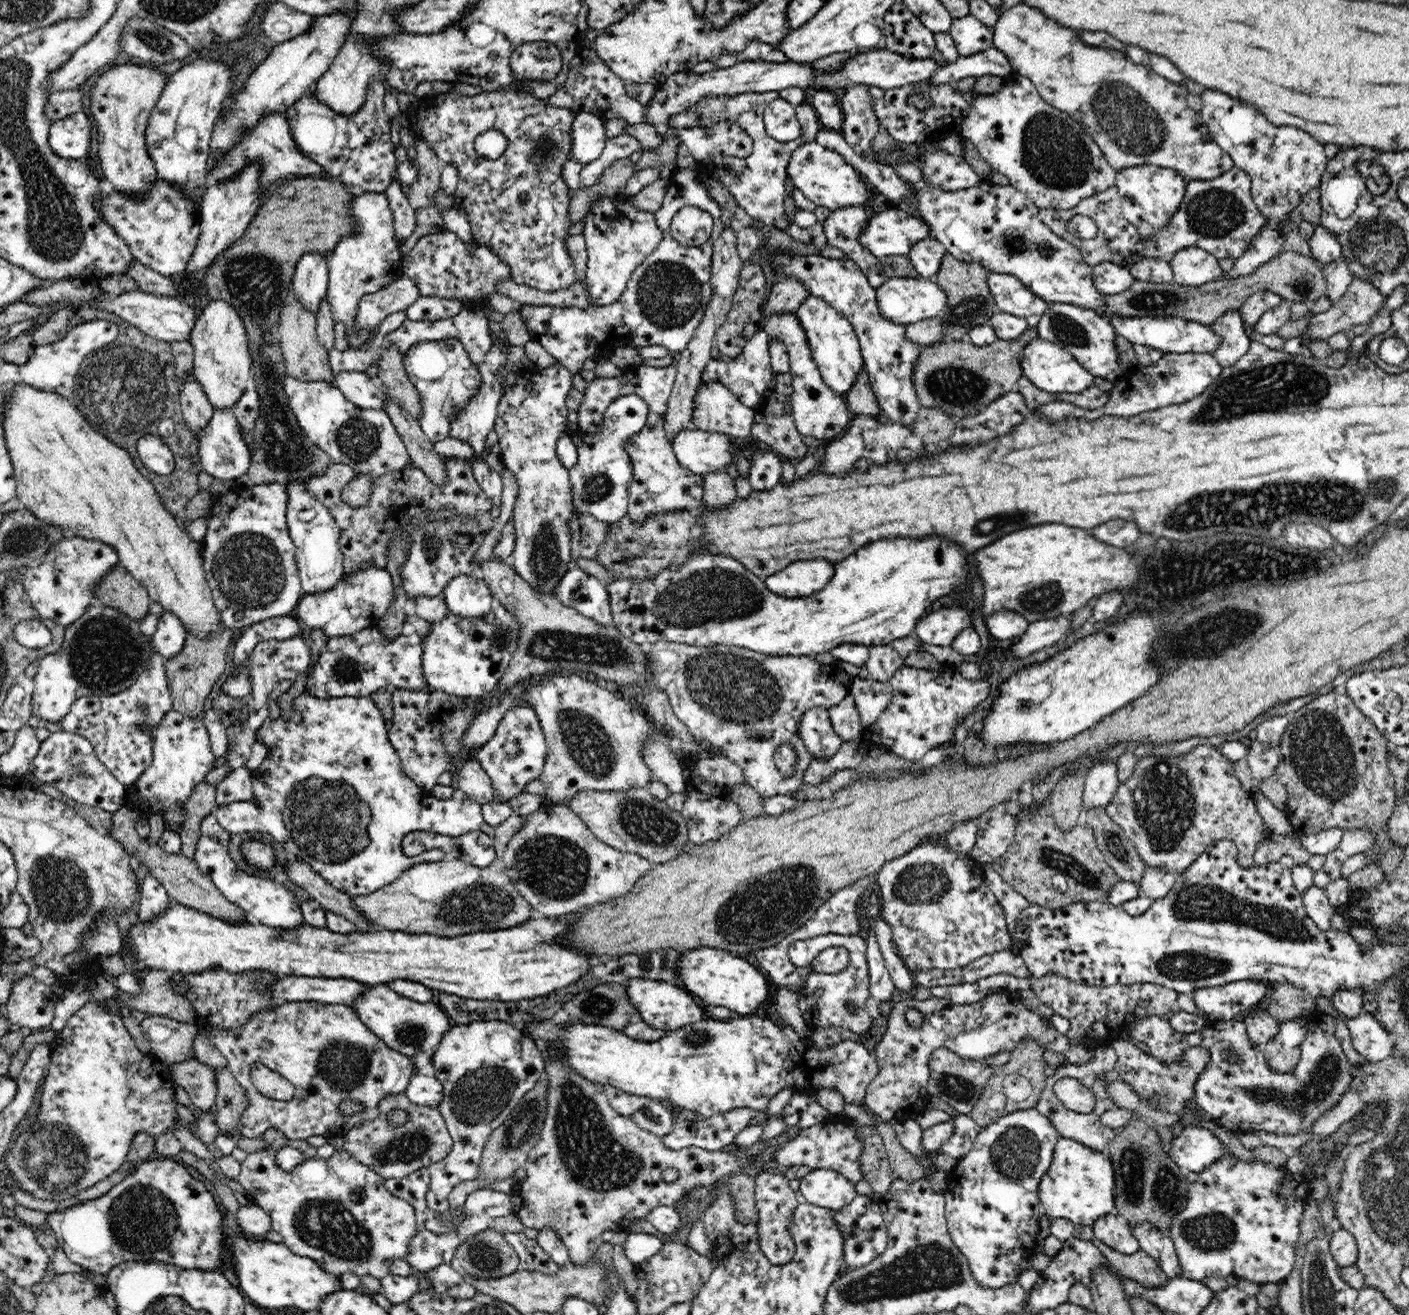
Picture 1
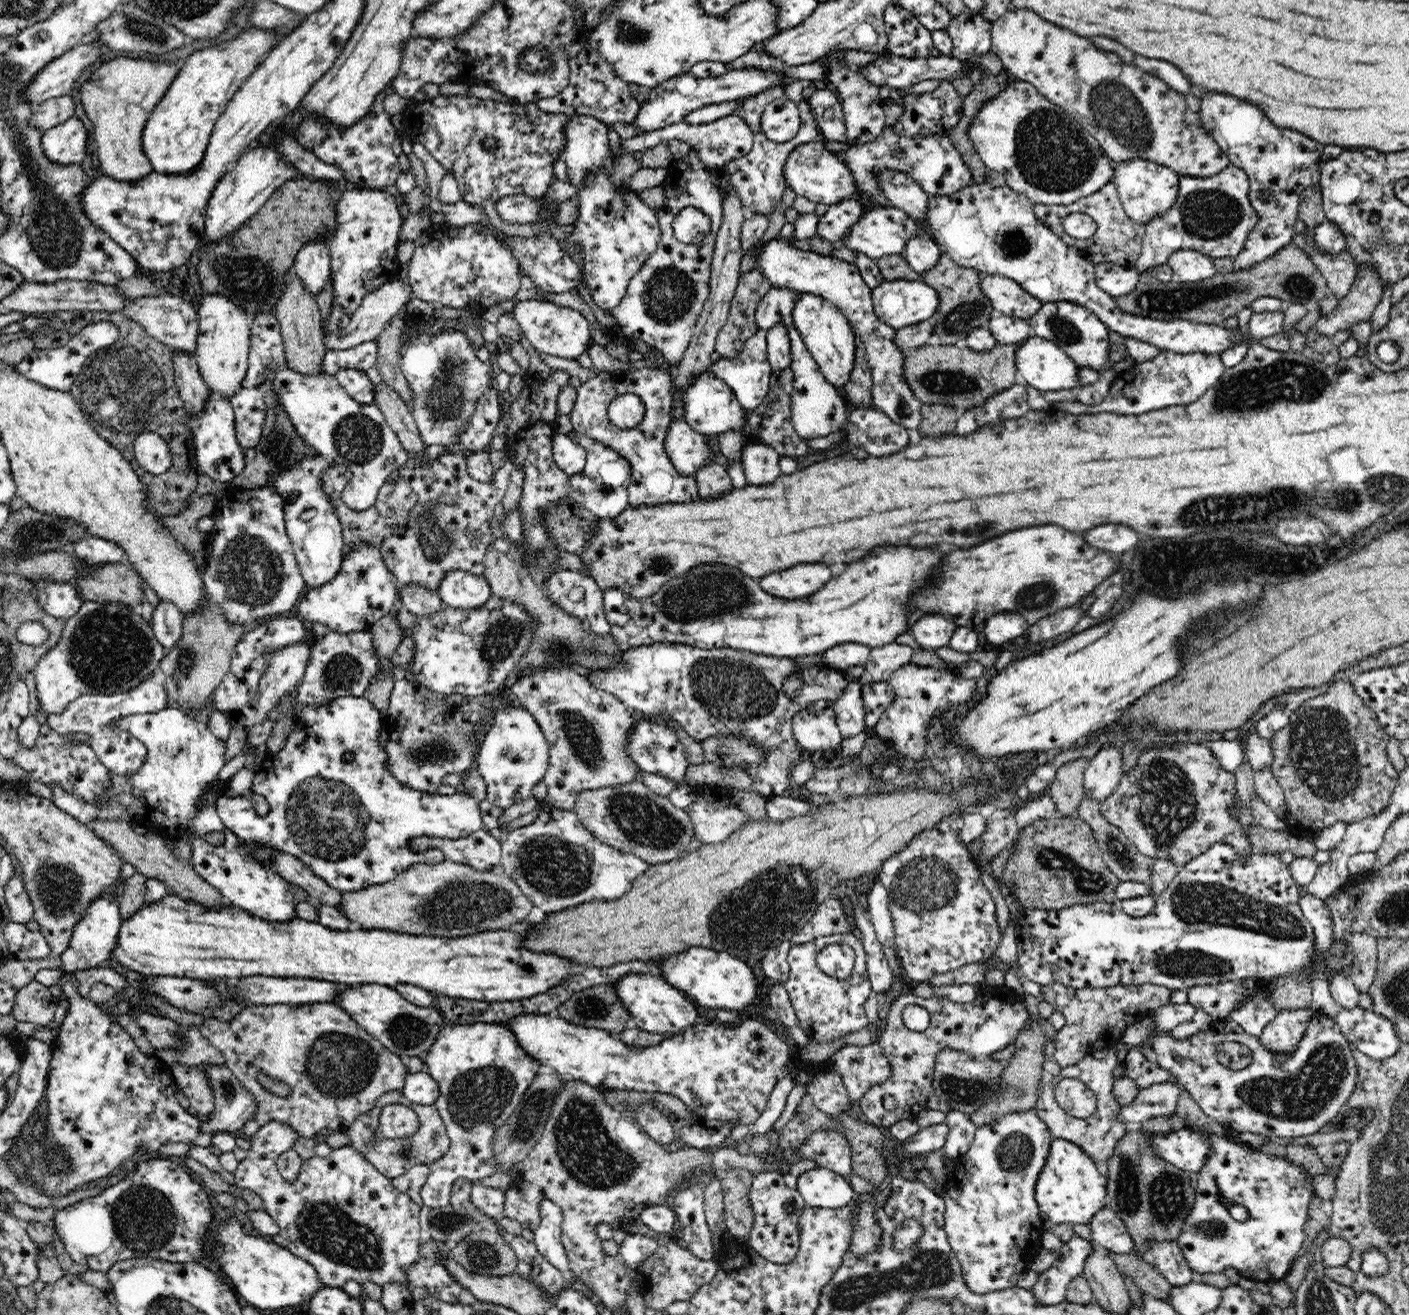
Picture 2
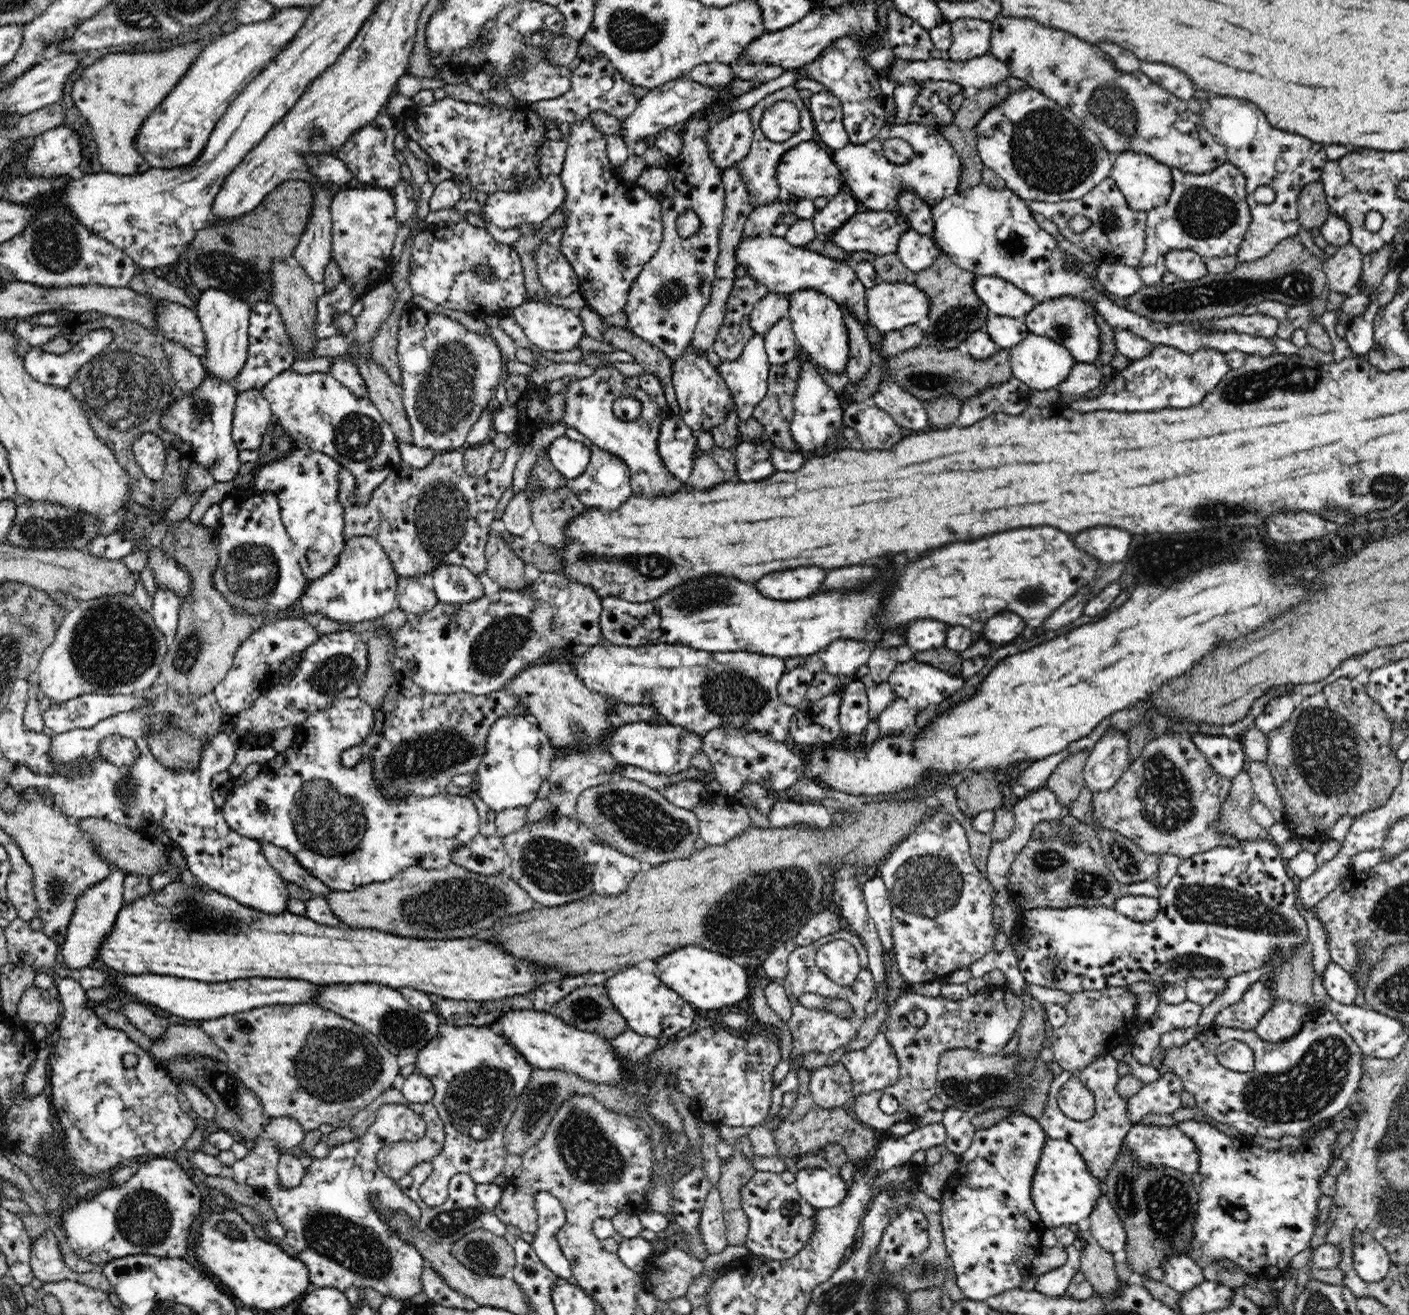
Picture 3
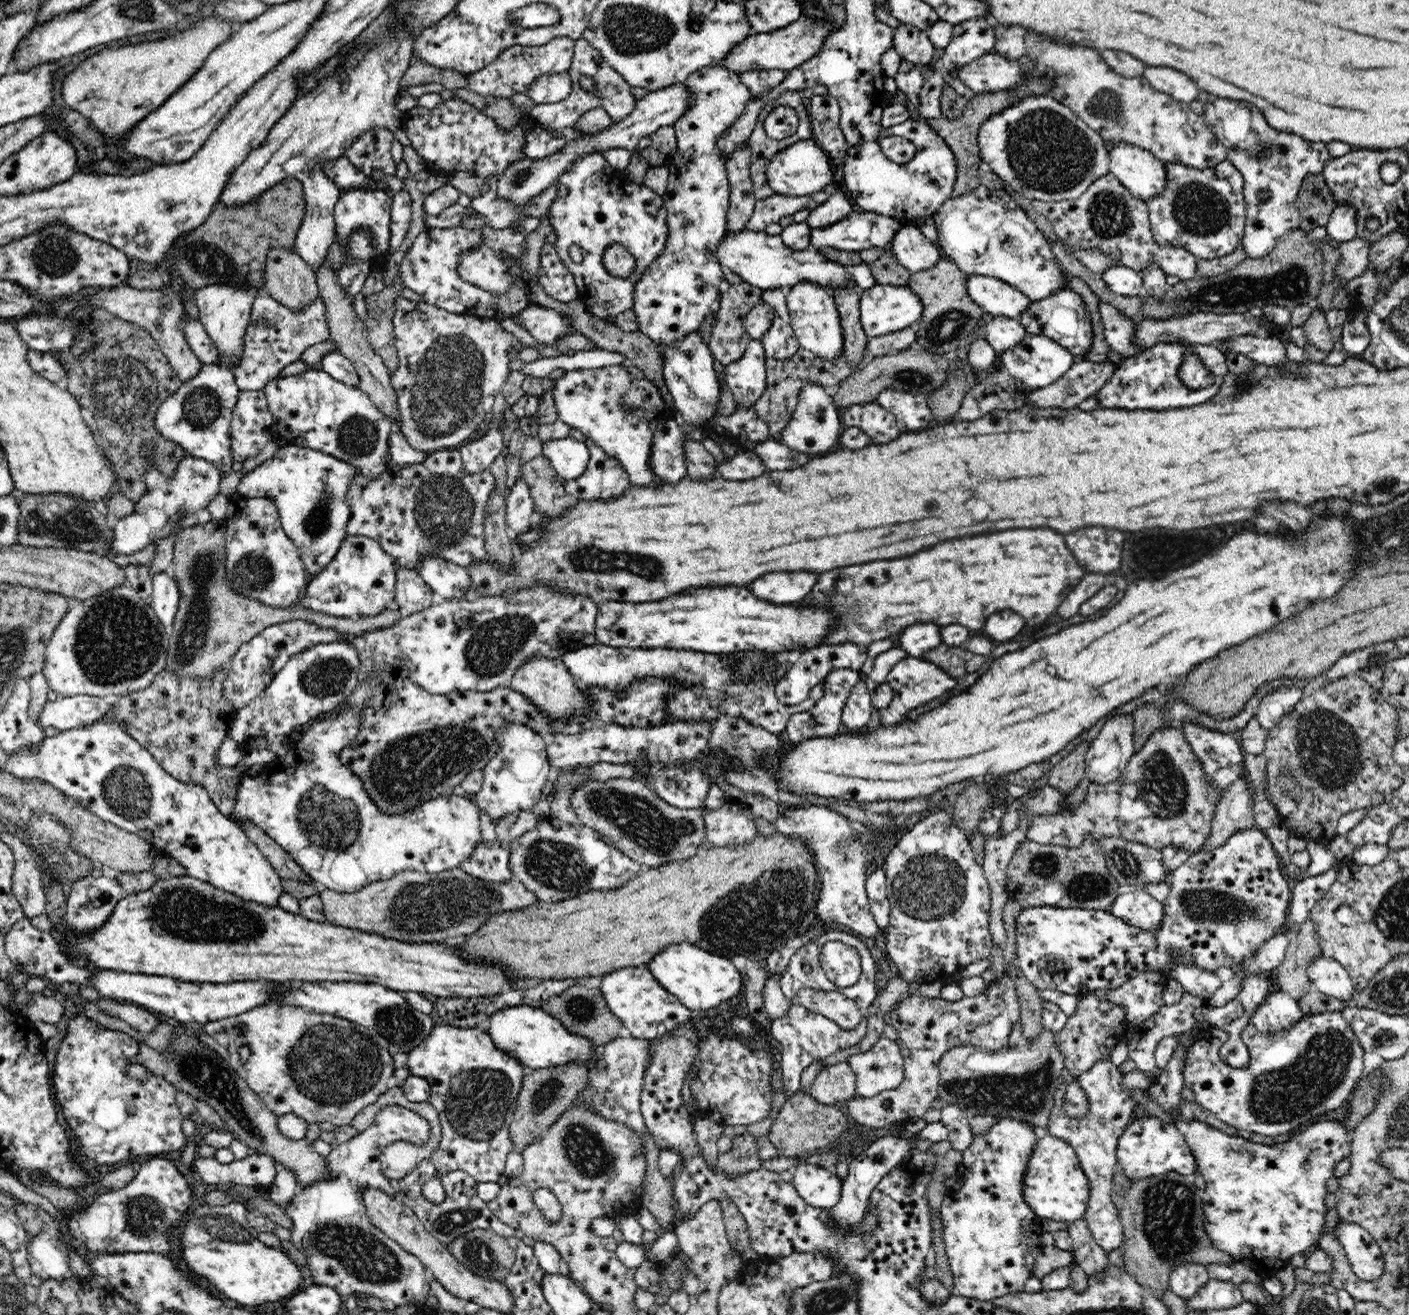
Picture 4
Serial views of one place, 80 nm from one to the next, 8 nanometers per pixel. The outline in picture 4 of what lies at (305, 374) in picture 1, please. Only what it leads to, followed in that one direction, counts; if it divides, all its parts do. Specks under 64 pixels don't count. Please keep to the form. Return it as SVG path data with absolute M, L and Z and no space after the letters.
M294 248L270 250L262 277L264 291L294 311L307 307L319 297L314 269Z

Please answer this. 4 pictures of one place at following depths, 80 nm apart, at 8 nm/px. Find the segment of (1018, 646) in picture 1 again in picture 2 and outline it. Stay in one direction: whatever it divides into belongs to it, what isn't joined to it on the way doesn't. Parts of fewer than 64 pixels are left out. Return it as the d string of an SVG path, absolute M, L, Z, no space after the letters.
M1073 604L1066 610L1058 610L1056 614L1030 625L1028 640L1032 644L1045 643L1050 638L1056 638L1059 634L1072 630L1076 623L1084 617L1085 613L1080 604Z

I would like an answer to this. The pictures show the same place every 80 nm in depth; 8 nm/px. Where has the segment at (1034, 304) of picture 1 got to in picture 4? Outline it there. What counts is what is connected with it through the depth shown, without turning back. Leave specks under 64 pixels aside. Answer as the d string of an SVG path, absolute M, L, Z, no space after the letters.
M979 274L969 275L967 293L972 302L994 317L1007 316L1018 319L1019 314L1024 312L1032 302L1013 286L997 278Z

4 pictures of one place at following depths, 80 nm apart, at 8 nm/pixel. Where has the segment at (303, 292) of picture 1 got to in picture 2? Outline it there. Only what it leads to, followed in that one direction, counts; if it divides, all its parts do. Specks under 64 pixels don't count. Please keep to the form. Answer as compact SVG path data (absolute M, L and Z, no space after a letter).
M316 239L304 244L295 256L292 270L314 295L323 289L330 277L330 249L326 239Z

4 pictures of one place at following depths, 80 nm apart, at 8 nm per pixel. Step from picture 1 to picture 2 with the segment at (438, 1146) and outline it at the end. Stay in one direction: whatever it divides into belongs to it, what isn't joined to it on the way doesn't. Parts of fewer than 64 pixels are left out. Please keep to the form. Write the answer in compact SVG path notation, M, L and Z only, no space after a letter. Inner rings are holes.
M392 1090L392 1092L386 1092L382 1094L376 1104L367 1113L360 1115L354 1119L354 1122L350 1126L347 1126L346 1132L348 1133L348 1145L354 1147L356 1151L360 1151L362 1157L368 1159L380 1173L388 1178L396 1178L406 1174L412 1166L416 1164L431 1165L439 1158L442 1158L450 1146L450 1139L447 1135L447 1130L441 1117L441 1114L437 1111L434 1105L420 1105L410 1103L401 1090ZM386 1105L404 1105L411 1108L418 1115L418 1130L416 1134L408 1136L408 1138L384 1138L384 1140L377 1140L373 1136L373 1132L379 1125L379 1114L382 1108Z

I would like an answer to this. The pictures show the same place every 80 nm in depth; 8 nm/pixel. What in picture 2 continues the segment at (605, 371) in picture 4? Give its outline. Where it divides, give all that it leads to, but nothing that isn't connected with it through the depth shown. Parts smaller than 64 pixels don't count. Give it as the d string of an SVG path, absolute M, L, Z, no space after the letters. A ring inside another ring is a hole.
M642 368L635 372L600 372L576 389L578 396L570 412L573 430L596 442L613 448L628 460L631 466L631 484L628 488L629 504L657 505L667 502L686 502L699 498L695 476L682 476L671 464L664 450L667 430L672 422L674 398L672 397L673 371ZM621 394L637 394L646 405L642 422L631 429L620 429L610 423L609 405Z

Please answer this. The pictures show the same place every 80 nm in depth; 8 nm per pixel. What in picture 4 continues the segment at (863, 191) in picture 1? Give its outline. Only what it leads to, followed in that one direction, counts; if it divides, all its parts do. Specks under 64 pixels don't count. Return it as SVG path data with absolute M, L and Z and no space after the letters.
M811 139L800 140L773 154L767 162L765 173L773 192L784 196L810 196L822 190L832 191L839 177L829 156Z

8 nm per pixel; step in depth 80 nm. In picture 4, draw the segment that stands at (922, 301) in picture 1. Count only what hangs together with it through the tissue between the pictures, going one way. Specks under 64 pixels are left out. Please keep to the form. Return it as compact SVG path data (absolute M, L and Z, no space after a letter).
M875 284L863 290L860 295L861 325L868 339L888 335L904 327L916 326L923 311L920 297L909 286Z

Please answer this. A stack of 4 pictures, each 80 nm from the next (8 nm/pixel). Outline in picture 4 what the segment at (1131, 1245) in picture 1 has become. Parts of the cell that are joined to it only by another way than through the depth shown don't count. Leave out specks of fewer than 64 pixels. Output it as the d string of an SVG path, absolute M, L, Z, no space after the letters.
M1102 1060L1102 1062L1098 1062L1092 1066L1090 1070L1083 1072L1078 1077L1078 1081L1083 1088L1084 1094L1086 1094L1086 1099L1088 1099L1088 1105L1090 1105L1090 1107L1089 1111L1082 1118L1077 1119L1068 1117L1064 1110L1061 1110L1062 1102L1064 1102L1064 1098L1061 1094L1064 1092L1065 1088L1064 1081L1061 1079L1058 1088L1056 1088L1058 1098L1055 1098L1055 1106L1052 1108L1052 1112L1050 1112L1047 1126L1049 1134L1065 1140L1075 1150L1079 1158L1082 1170L1089 1182L1089 1201L1084 1217L1086 1222L1088 1222L1087 1227L1090 1229L1092 1236L1105 1252L1114 1250L1123 1243L1123 1226L1119 1219L1118 1209L1111 1199L1111 1192L1113 1189L1112 1178L1119 1164L1117 1157L1118 1139L1134 1118L1133 1111L1137 1106L1137 1103L1132 1099L1132 1096L1130 1096L1129 1091L1122 1090L1120 1082L1122 1082L1123 1075L1124 1074L1120 1073L1119 1067L1109 1060Z

